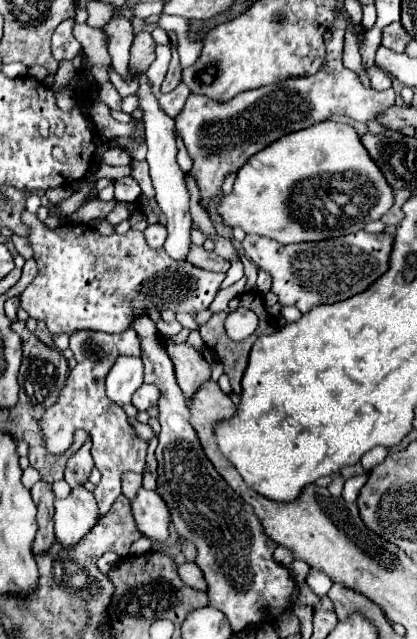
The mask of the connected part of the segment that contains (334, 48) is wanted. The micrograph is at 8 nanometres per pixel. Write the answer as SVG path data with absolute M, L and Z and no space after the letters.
M328 30L324 34L324 42L327 54L324 68L314 76L288 78L278 84L246 90L224 104L218 100L208 100L208 96L200 94L188 96L182 112L174 120L176 130L192 158L192 170L188 174L198 184L200 206L204 210L208 210L208 202L220 194L222 182L230 172L238 172L248 162L248 158L278 138L324 122L334 114L368 122L394 104L396 94L392 88L384 92L364 88L358 76L342 64L344 30Z

